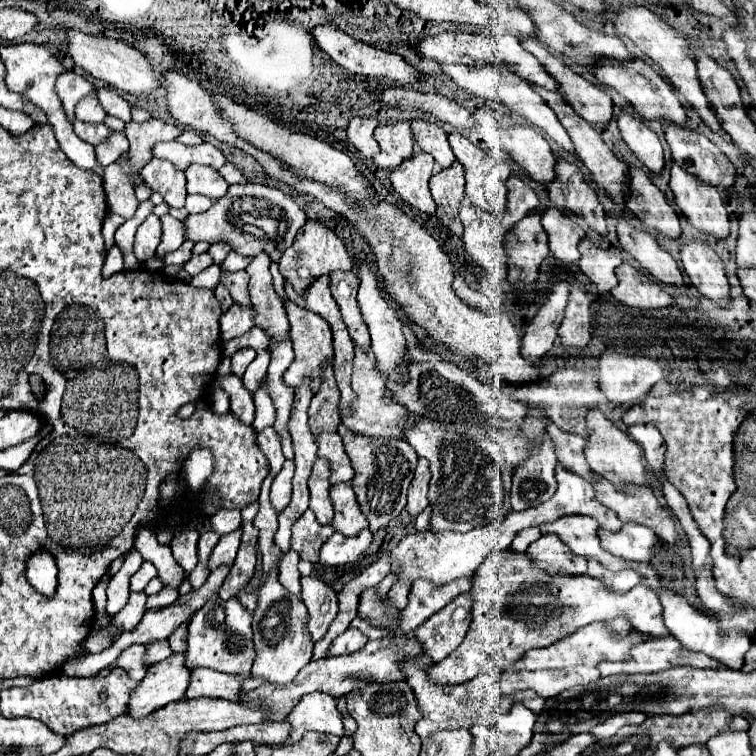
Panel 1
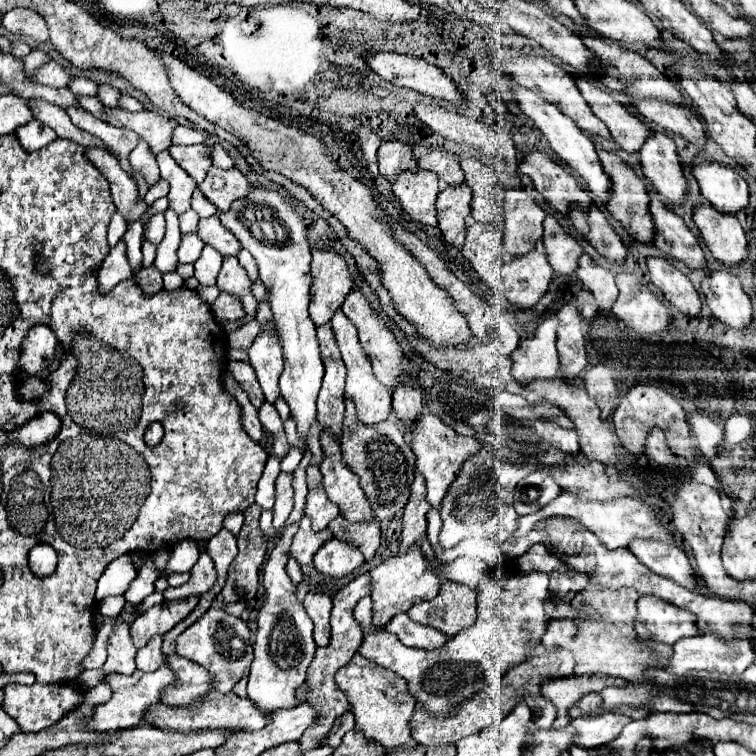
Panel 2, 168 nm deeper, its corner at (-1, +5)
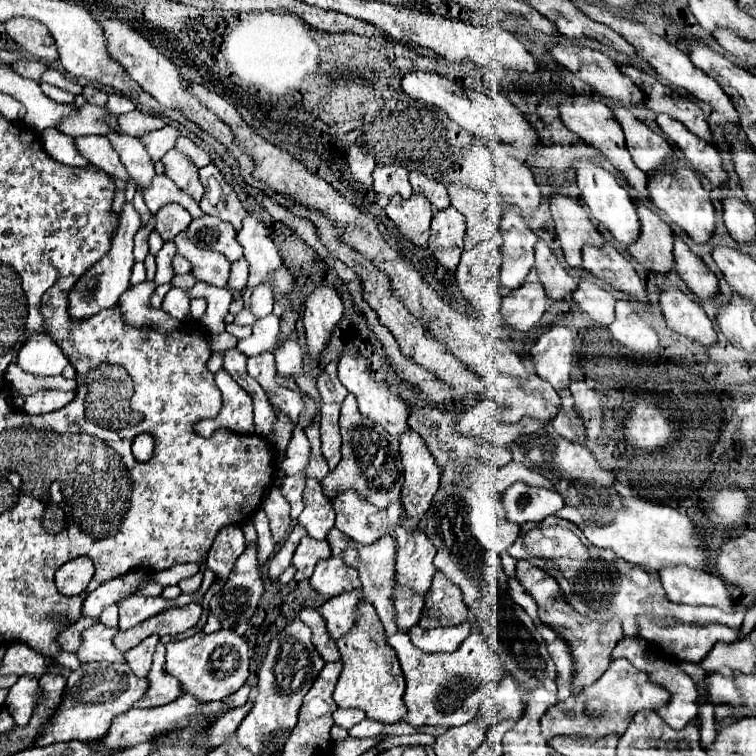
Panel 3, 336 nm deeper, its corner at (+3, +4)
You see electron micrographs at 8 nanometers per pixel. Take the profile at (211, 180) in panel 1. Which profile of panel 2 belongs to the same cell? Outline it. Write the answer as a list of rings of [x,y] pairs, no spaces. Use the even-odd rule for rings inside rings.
[[[216,166],[208,170],[206,180],[198,188],[220,212],[228,212],[232,202],[244,198],[250,190],[248,180],[242,172],[238,172],[236,168],[222,170]]]

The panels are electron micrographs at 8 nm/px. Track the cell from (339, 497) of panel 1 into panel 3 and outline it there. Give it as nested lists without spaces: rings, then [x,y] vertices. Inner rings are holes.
[[[332,529],[328,533],[328,543],[330,543],[330,549],[332,549],[332,555],[334,557],[340,557],[344,563],[356,567],[360,571],[360,581],[362,581],[362,591],[364,591],[364,597],[368,601],[372,601],[372,607],[376,609],[384,629],[386,629],[386,635],[394,635],[396,633],[396,625],[394,625],[394,615],[392,615],[392,581],[394,581],[394,551],[396,551],[396,545],[394,545],[394,539],[390,535],[384,535],[380,537],[380,541],[372,543],[372,545],[360,545],[356,541],[352,541],[350,537],[346,537],[344,533],[340,533],[338,529]]]

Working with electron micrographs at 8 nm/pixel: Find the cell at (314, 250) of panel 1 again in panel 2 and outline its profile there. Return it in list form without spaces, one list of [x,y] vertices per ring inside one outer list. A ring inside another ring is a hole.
[[[312,250],[312,300],[310,318],[316,326],[330,322],[352,290],[346,260],[334,252]]]

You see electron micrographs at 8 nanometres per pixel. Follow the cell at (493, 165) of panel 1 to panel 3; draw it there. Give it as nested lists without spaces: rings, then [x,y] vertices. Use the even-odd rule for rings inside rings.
[[[448,185],[448,193],[452,199],[452,205],[460,209],[460,213],[466,217],[466,235],[478,243],[484,239],[494,239],[500,229],[500,217],[502,209],[496,201],[496,197],[484,195],[482,191],[458,185]]]

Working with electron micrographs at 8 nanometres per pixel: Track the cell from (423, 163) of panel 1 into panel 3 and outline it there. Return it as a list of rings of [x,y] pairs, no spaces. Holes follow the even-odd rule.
[[[412,193],[410,199],[392,197],[386,205],[386,215],[410,241],[420,247],[428,245],[432,213],[432,203],[428,197],[420,197],[420,193]]]

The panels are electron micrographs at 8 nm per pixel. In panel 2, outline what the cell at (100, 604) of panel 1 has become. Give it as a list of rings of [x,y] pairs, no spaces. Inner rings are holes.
[[[108,596],[98,602],[98,610],[106,618],[116,618],[122,612],[124,604],[126,604],[126,600],[122,596]]]

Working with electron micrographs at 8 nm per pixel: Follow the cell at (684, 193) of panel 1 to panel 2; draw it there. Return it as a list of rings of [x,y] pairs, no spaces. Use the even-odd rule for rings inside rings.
[[[700,206],[694,222],[702,234],[706,248],[724,266],[738,266],[748,256],[748,238],[736,216],[720,214],[712,206]]]

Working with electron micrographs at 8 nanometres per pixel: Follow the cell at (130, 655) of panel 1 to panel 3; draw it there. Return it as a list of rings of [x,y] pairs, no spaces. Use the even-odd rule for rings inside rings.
[[[96,623],[94,627],[82,633],[82,647],[78,649],[78,659],[84,663],[90,661],[108,661],[108,663],[124,663],[124,655],[114,647],[114,635],[118,627],[106,627]]]

